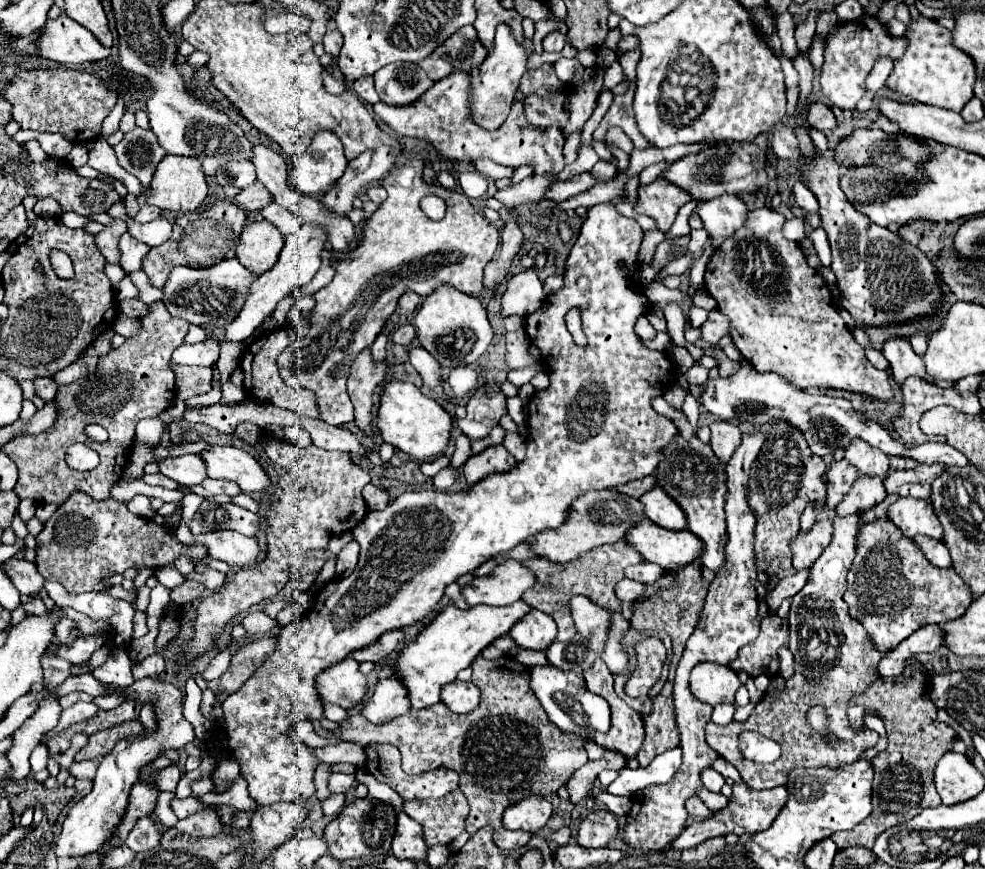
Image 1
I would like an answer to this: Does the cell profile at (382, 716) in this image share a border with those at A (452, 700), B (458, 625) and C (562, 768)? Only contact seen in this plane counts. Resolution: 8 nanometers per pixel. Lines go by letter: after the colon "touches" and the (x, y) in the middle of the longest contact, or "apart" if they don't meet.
A: apart
B: touches (405, 690)
C: touches (383, 723)

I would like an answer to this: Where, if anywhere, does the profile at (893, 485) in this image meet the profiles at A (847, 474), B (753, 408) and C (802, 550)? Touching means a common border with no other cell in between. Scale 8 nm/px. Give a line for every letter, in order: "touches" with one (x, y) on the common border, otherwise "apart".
A: apart
B: touches (935, 463)
C: apart

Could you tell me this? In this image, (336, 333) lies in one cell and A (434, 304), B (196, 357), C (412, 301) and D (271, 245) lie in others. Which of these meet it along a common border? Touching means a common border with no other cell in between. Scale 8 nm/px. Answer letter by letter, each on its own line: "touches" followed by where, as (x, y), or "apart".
A: touches (454, 287)
B: apart
C: touches (406, 292)
D: apart

